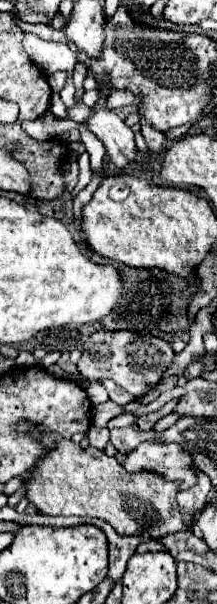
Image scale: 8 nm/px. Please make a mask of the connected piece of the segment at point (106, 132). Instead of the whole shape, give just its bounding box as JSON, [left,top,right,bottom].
[88,89,138,167]

